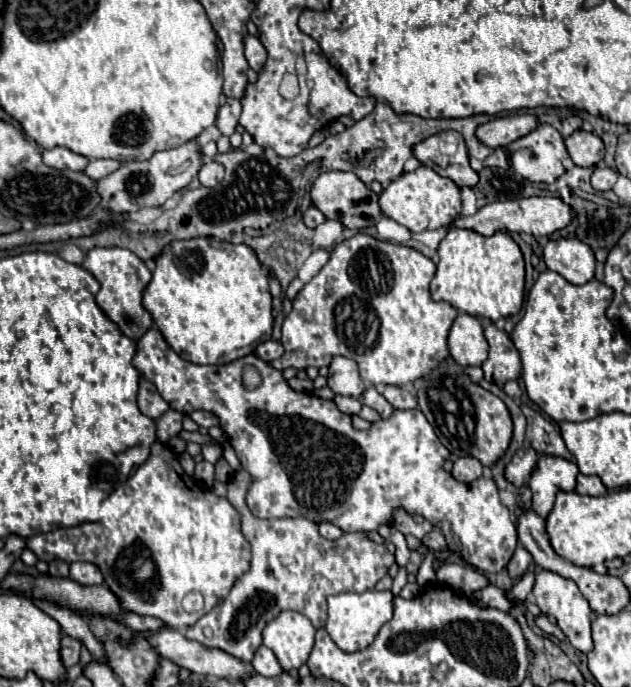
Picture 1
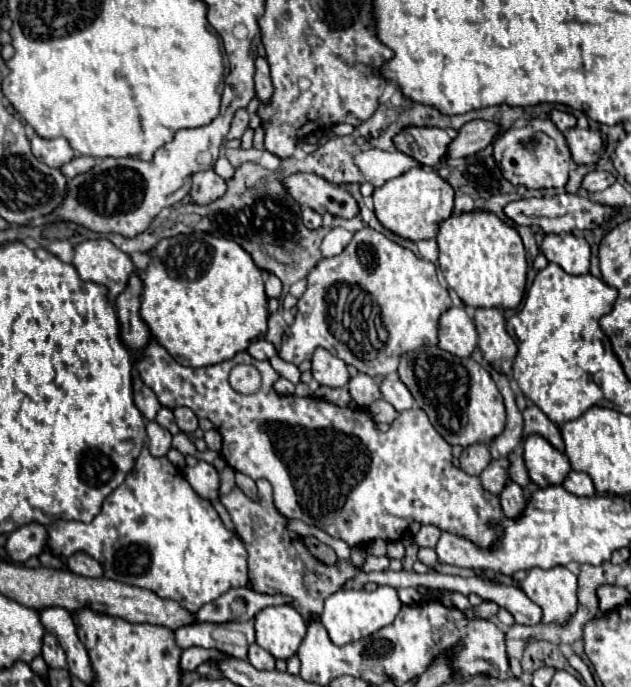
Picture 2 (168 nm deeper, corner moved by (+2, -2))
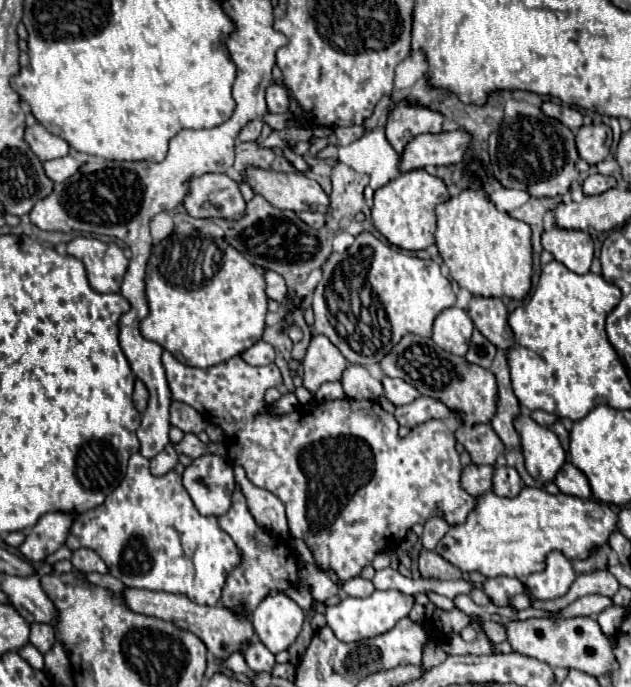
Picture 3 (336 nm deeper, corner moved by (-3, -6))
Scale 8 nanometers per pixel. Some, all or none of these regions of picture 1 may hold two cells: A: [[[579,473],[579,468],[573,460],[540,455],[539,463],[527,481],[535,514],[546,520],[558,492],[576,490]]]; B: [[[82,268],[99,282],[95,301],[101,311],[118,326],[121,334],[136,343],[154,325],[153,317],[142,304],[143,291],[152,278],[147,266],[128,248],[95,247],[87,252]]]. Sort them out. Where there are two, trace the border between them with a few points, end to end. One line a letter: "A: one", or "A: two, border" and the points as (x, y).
A: one
B: one

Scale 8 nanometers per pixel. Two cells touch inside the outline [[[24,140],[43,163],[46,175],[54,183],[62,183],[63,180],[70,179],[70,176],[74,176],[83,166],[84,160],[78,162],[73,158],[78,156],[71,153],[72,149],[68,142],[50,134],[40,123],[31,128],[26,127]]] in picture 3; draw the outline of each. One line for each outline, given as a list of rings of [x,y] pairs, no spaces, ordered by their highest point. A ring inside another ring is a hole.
[[[40,123],[31,128],[26,127],[24,140],[42,163],[64,158],[64,156],[69,156],[72,152],[66,140],[50,134]]]
[[[74,154],[69,156],[64,156],[61,159],[48,160],[48,162],[43,162],[44,170],[46,175],[53,180],[54,183],[62,183],[63,180],[70,179],[70,176],[74,176],[78,169],[83,166],[84,160],[76,160],[73,156],[78,157]]]

